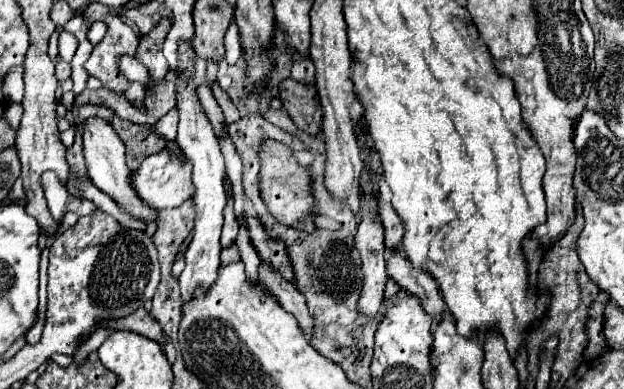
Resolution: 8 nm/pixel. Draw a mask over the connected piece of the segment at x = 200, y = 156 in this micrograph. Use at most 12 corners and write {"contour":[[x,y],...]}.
{"contour":[[179,46],[177,144],[193,164],[195,228],[181,298],[219,268],[225,162]]}

